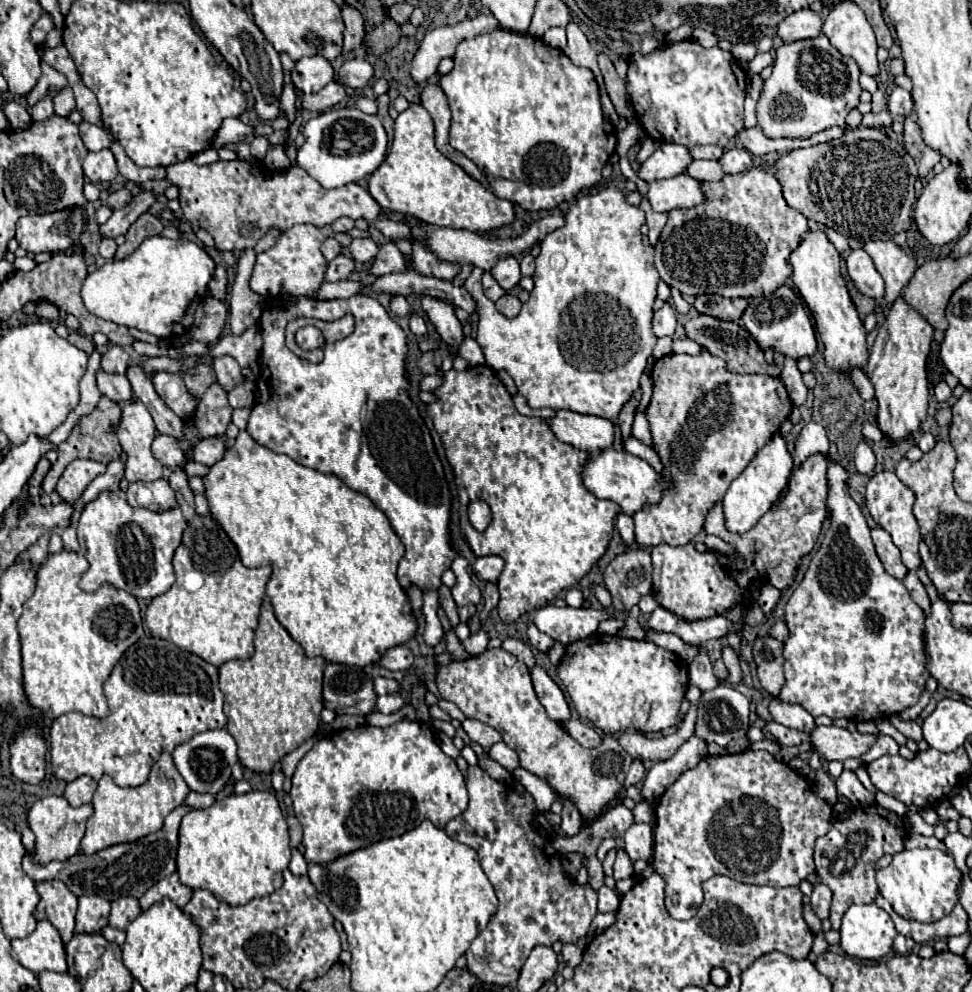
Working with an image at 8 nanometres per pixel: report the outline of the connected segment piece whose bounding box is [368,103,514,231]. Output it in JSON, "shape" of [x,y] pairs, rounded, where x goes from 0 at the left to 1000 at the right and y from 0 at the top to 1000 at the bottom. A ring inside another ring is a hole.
{"shape":[[[422,104],[418,112],[414,112],[405,120],[405,140],[401,154],[397,162],[381,176],[379,182],[383,199],[401,213],[409,213],[416,217],[424,217],[438,225],[449,225],[453,229],[469,229],[469,231],[481,231],[481,233],[502,233],[516,227],[525,227],[529,223],[529,211],[527,205],[521,201],[512,201],[502,189],[486,180],[481,174],[477,174],[475,168],[465,164],[461,158],[457,158],[447,148],[447,124],[440,112],[432,104]]]}

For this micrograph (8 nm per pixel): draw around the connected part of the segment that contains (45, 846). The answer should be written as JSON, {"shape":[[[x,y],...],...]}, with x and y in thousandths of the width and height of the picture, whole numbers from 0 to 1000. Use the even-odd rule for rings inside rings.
{"shape":[[[49,801],[33,811],[29,818],[29,832],[37,842],[37,862],[35,868],[41,872],[47,872],[51,868],[68,868],[74,862],[82,858],[82,848],[88,838],[88,828],[95,822],[95,811],[82,811],[72,814],[72,809],[66,803]]]}

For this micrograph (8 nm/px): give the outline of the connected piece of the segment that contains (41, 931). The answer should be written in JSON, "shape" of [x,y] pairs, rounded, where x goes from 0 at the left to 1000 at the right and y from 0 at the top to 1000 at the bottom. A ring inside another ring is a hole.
{"shape":[[[39,928],[35,941],[12,949],[12,965],[35,983],[43,979],[68,979],[66,951],[49,928]]]}

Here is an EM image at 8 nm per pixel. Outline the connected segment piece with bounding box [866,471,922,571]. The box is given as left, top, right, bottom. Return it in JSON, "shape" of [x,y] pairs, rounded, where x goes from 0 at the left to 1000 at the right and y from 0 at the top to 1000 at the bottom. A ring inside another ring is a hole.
{"shape":[[[907,475],[901,477],[895,485],[893,485],[893,493],[891,493],[891,509],[895,519],[899,521],[899,525],[916,537],[918,545],[922,547],[922,551],[928,557],[928,568],[938,576],[938,574],[947,574],[949,572],[949,564],[944,559],[944,547],[947,547],[947,535],[944,535],[944,527],[942,521],[938,519],[938,507],[940,507],[940,499],[938,495],[934,495],[934,491],[930,491],[930,487],[926,487],[926,483],[922,481],[922,477],[916,475]]]}

